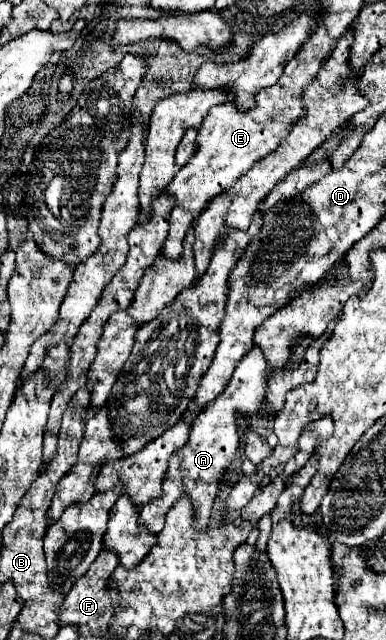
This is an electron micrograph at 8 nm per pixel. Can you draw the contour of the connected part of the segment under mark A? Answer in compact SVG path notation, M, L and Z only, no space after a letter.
M253 347L249 351L249 355L245 355L245 359L241 359L241 363L237 365L225 391L197 415L197 419L191 425L189 441L185 443L185 447L171 455L169 465L167 465L165 483L163 483L163 493L153 503L141 507L139 527L147 529L149 533L159 533L165 523L165 513L171 509L171 505L179 497L187 495L195 509L195 527L199 531L205 531L205 527L209 525L213 501L217 497L219 481L221 481L225 469L233 463L237 449L239 449L239 433L241 431L237 431L235 413L241 411L243 415L249 415L249 413L255 413L265 403L265 395L267 395L265 369L267 369L267 363L265 363L263 351L259 347Z

